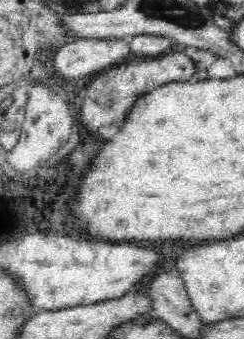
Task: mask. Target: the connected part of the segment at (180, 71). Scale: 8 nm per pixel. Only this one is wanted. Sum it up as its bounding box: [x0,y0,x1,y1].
[81,51,199,137]

